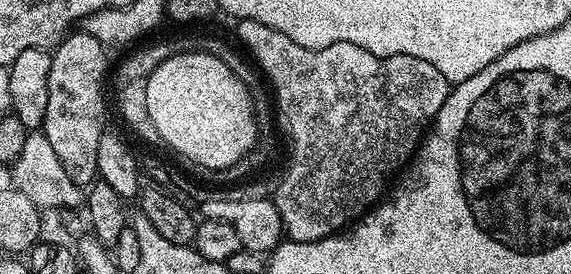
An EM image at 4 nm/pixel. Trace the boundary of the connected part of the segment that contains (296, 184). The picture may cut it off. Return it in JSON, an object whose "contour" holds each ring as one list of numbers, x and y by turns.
{"contour":[[241,20,235,26,237,27,237,38,248,47,247,55,254,61,255,67,266,77,271,91,276,91,276,104,280,107,285,122,288,123,289,134,292,135,292,161,289,162,288,169,285,170,284,177,281,178,280,185,276,188,276,196,274,195,274,203,280,215,280,221,284,223,284,236,294,242,314,242,327,236,334,236,365,215,385,195,384,183,392,175,395,177,411,161,432,121,436,119,438,110,442,110,442,102,446,102,450,91,448,80,442,78,442,74,438,74,438,70,434,70,434,66,422,58,375,56,370,54,370,50,362,50,362,46,354,46,354,42,334,42,325,48,307,48,298,46,298,42,286,38,286,34,282,34,270,26,262,26,262,22]]}

